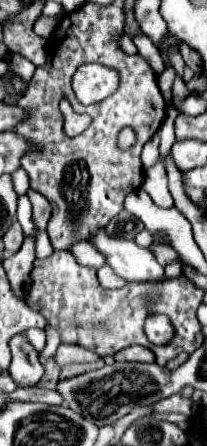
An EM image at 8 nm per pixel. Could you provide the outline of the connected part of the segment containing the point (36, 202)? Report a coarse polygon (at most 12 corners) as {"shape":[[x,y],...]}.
{"shape":[[37,191],[27,193],[33,205],[33,223],[45,229],[51,205]]}

